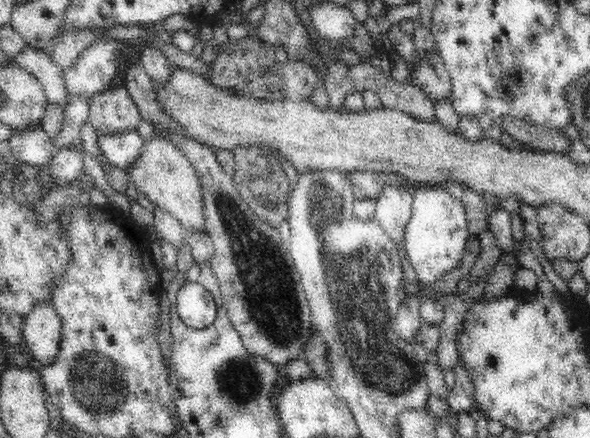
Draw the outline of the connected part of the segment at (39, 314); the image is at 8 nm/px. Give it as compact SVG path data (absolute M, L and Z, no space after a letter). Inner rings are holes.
M46 303L34 306L23 326L24 346L38 366L56 362L62 340L62 317L54 306Z

